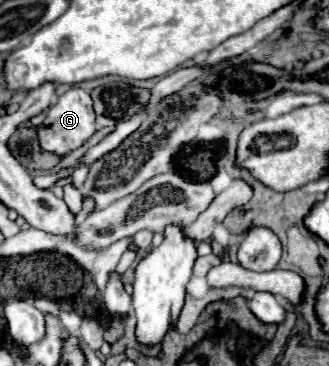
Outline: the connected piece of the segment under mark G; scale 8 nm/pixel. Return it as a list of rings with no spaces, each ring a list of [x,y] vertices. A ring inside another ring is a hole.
[[[70,87],[48,109],[44,121],[40,125],[36,125],[36,133],[40,139],[40,147],[52,155],[58,155],[58,157],[64,157],[66,153],[82,147],[96,133],[96,115],[92,109],[90,93],[80,87]]]

